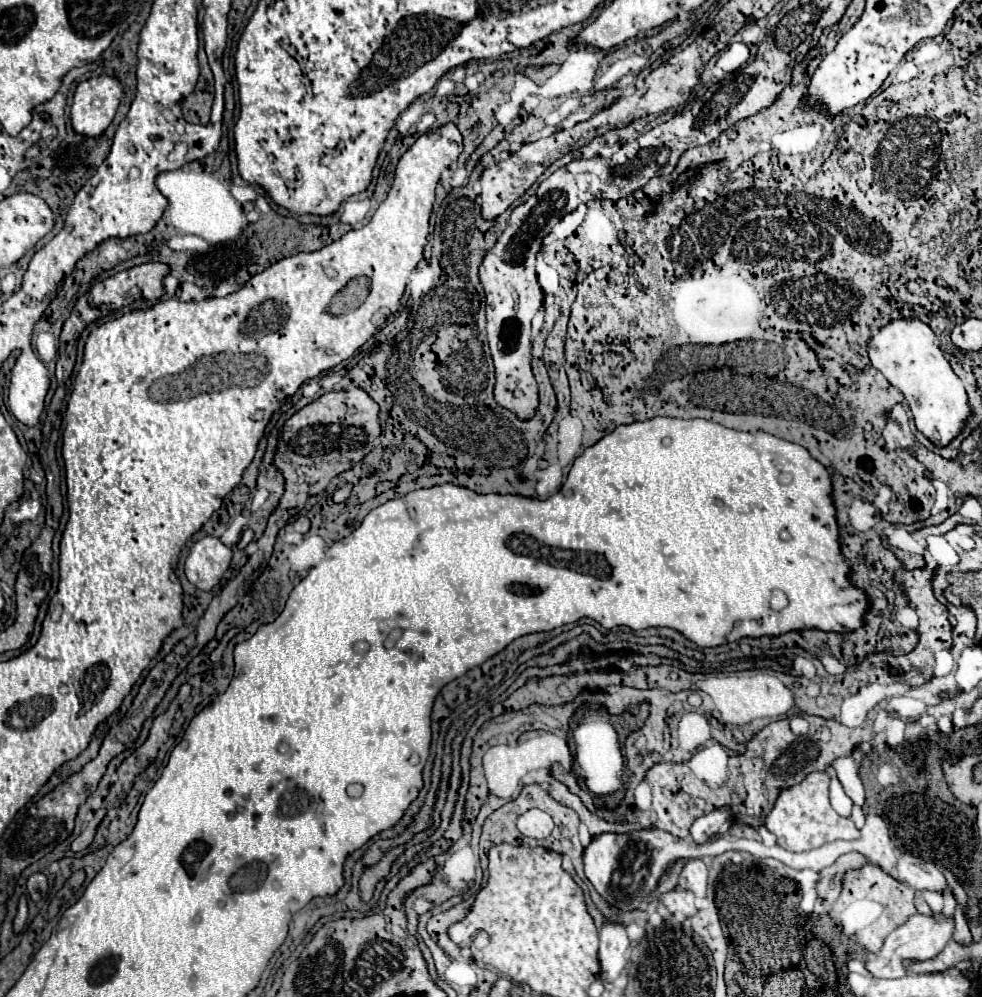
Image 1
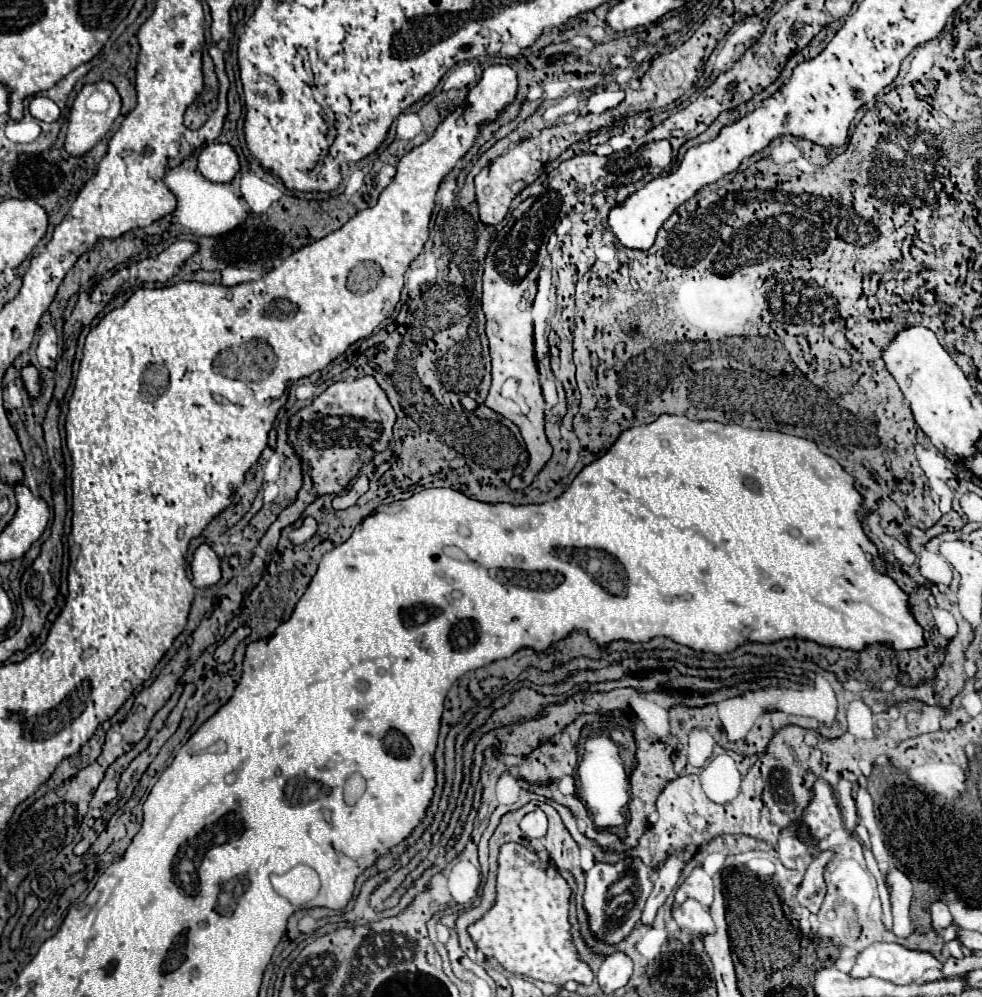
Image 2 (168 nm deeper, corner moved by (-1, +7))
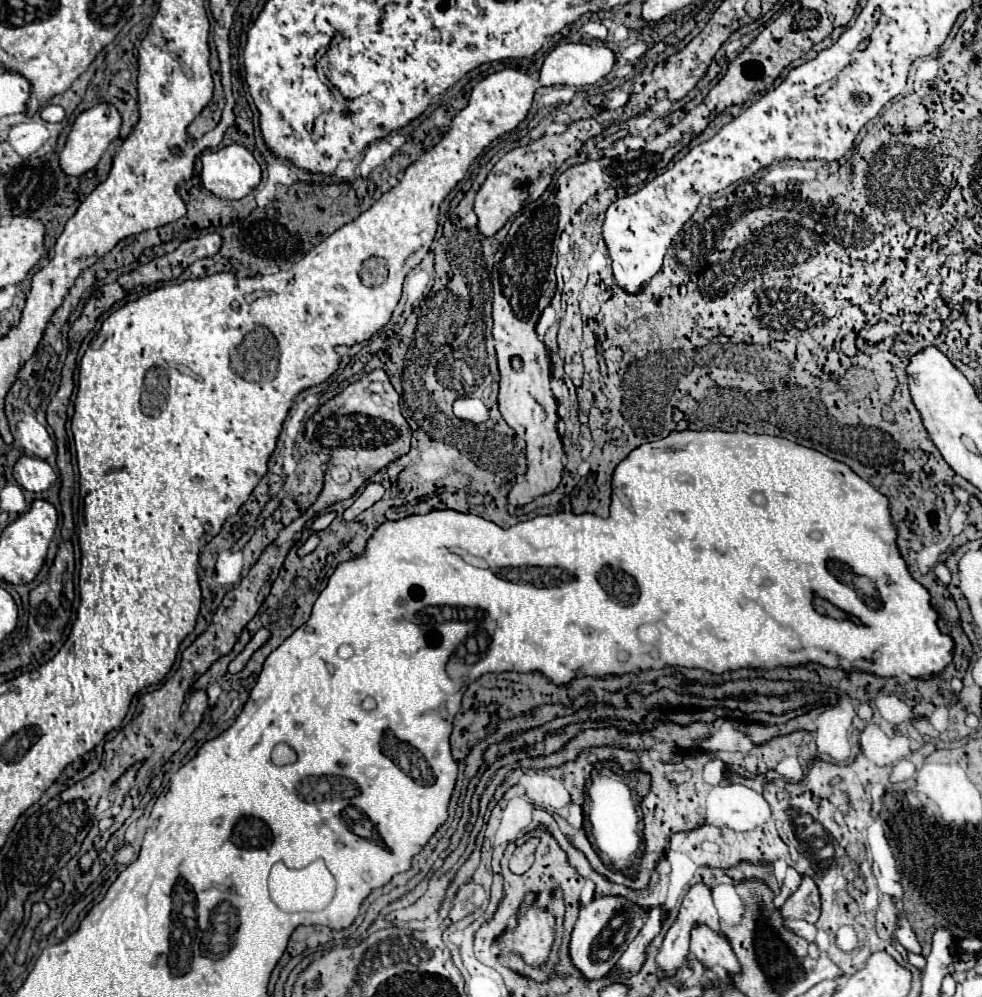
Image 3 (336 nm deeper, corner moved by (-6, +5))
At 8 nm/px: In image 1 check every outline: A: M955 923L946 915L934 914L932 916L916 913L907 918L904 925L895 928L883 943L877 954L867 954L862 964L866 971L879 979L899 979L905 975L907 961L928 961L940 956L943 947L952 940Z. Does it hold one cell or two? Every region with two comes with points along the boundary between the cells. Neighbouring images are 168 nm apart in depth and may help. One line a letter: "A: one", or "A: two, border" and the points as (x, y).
A: one

